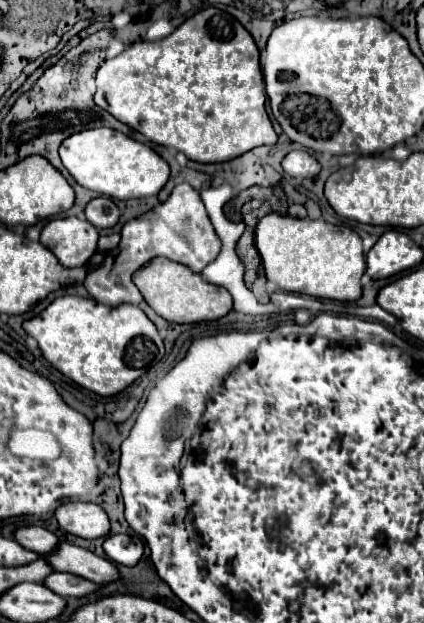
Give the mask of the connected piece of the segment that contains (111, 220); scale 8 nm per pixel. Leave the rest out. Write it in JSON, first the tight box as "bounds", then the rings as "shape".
{"bounds":[85,197,119,229],"shape":[[[97,197],[87,203],[85,217],[97,229],[107,229],[119,221],[119,207],[109,197]]]}

